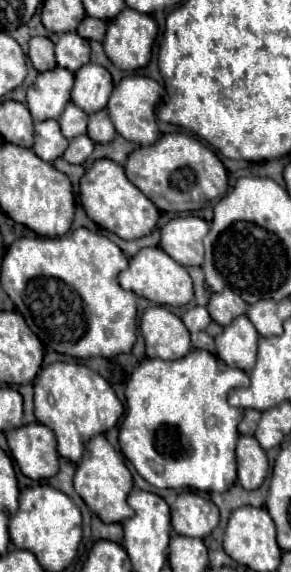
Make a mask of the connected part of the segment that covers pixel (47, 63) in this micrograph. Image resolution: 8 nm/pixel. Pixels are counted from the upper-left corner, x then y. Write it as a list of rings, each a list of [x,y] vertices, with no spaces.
[[[34,36],[30,40],[30,52],[28,52],[32,66],[38,72],[46,72],[56,68],[56,60],[54,60],[54,44],[50,38],[42,38],[42,36]]]

